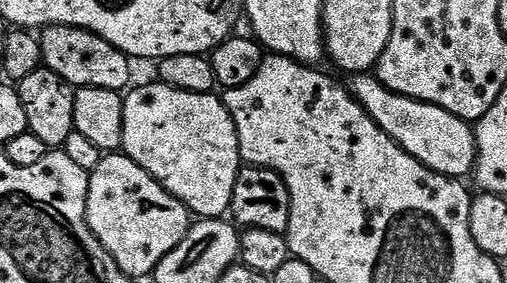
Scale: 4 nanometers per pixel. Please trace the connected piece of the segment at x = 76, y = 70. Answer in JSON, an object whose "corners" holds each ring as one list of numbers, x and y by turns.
{"corners":[[47,27,40,32,39,40,44,66,54,71,60,79,65,79,74,89,98,87,124,92,130,86,130,56,124,55,95,33,85,31,82,27]]}

